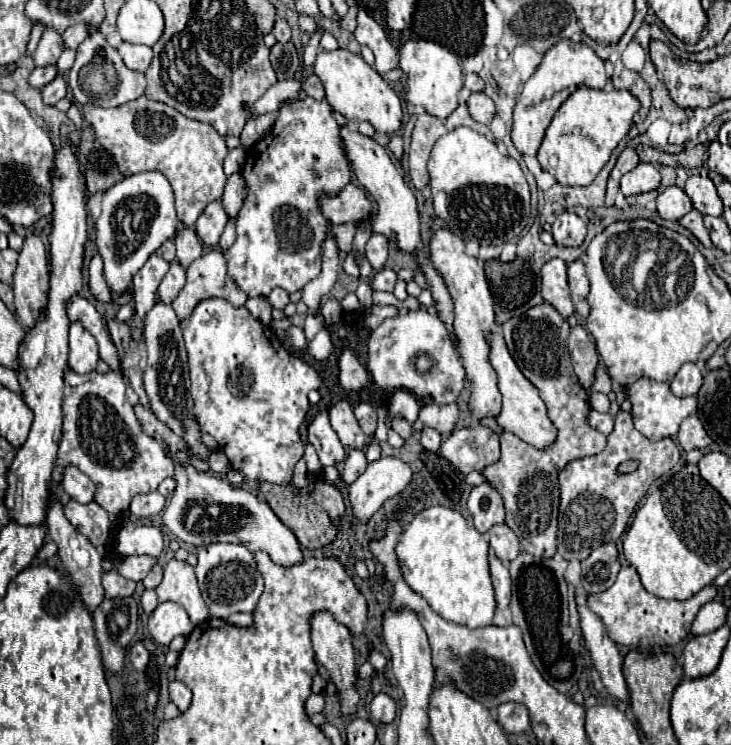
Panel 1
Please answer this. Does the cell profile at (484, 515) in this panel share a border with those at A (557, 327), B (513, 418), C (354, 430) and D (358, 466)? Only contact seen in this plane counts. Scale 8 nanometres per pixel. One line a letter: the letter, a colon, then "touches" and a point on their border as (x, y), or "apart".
A: touches (500, 498)
B: apart
C: apart
D: apart

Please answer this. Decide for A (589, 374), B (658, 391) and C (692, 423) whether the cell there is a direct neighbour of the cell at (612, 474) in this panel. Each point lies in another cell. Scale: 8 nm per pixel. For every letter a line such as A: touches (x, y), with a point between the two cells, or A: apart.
A: apart
B: touches (644, 435)
C: touches (678, 446)

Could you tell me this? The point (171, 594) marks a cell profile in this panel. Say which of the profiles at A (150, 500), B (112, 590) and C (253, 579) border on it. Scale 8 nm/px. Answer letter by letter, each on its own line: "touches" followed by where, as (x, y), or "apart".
A: apart
B: apart
C: touches (200, 592)

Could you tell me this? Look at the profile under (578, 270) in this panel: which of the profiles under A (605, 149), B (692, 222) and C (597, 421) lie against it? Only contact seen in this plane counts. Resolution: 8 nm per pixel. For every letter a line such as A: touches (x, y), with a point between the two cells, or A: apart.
A: apart
B: apart
C: apart

